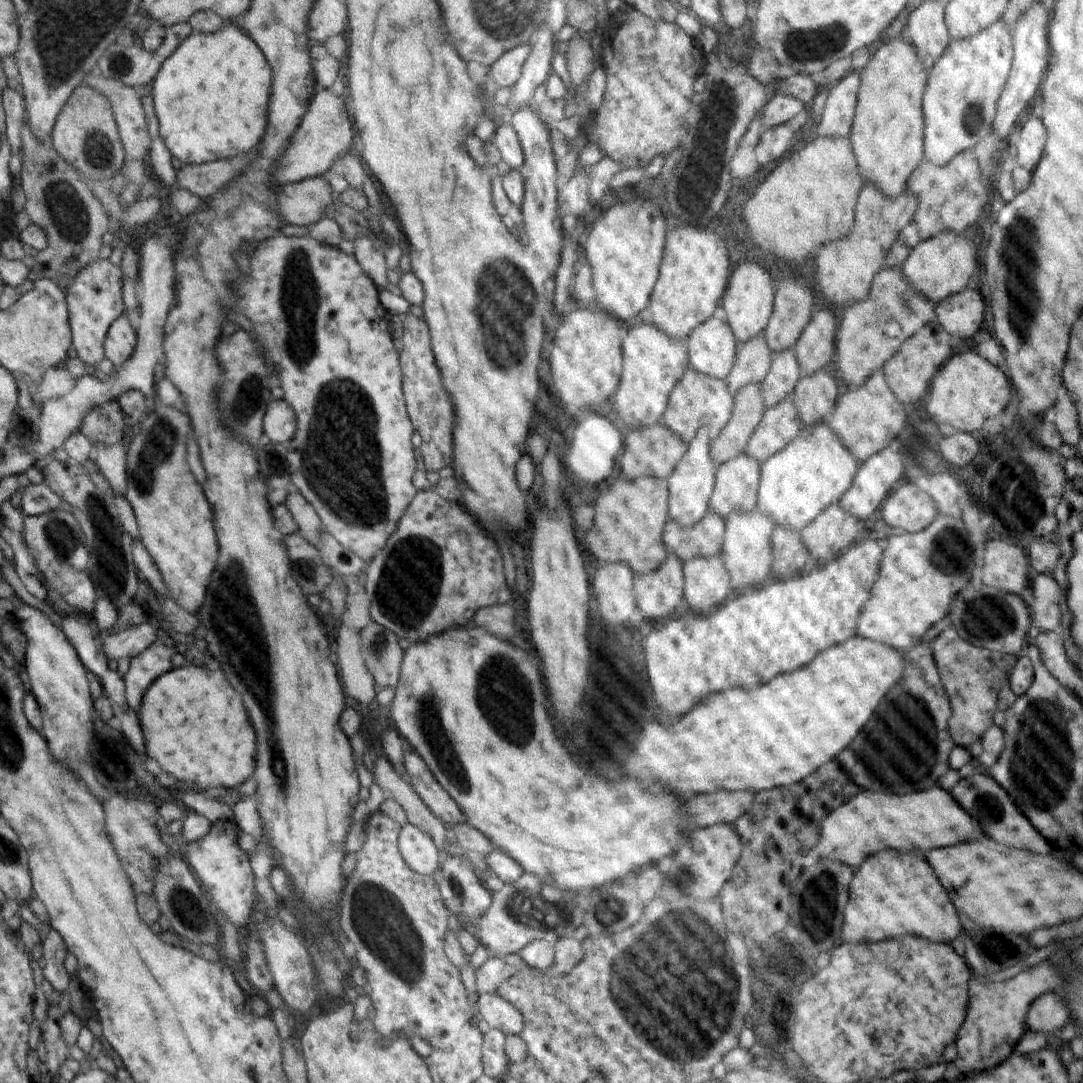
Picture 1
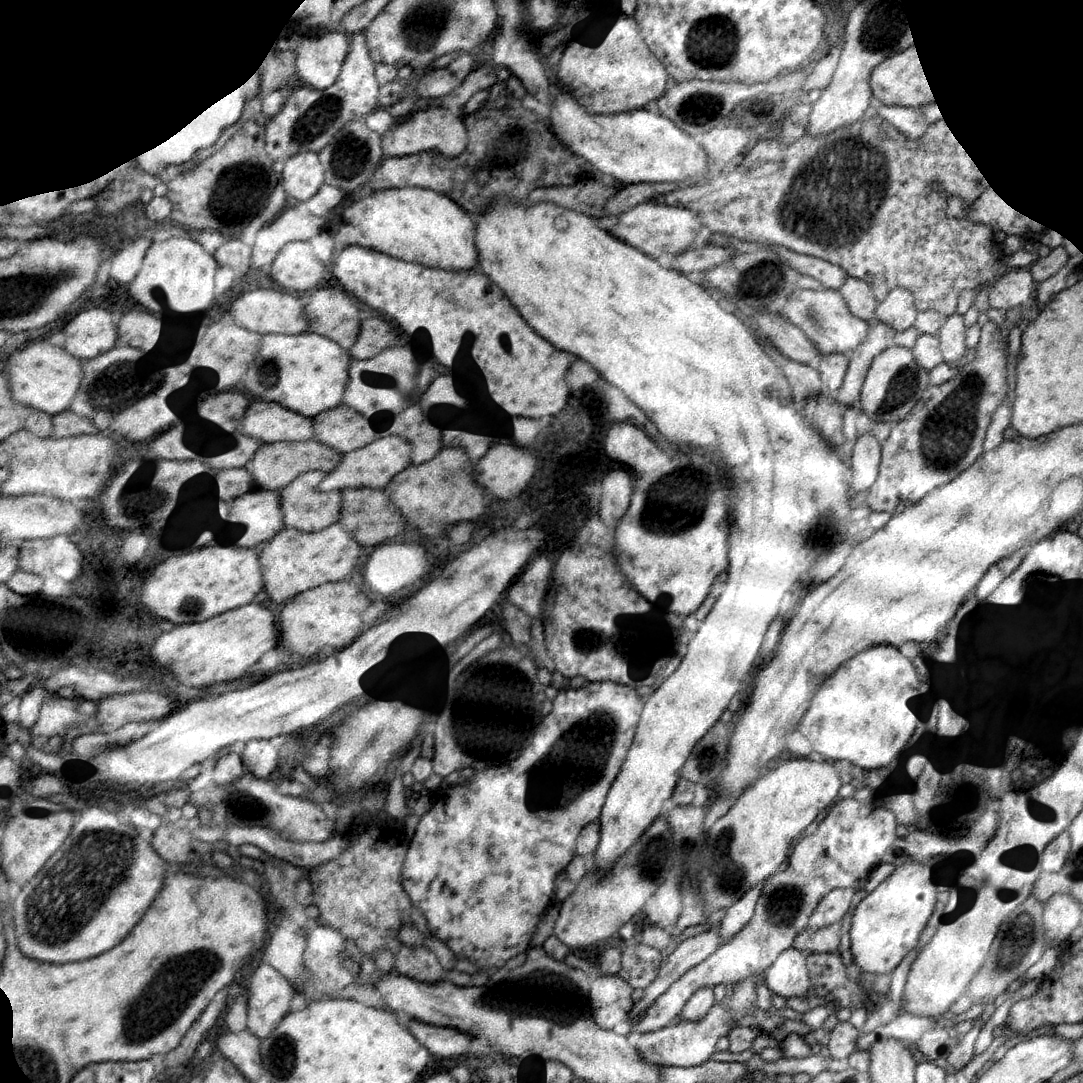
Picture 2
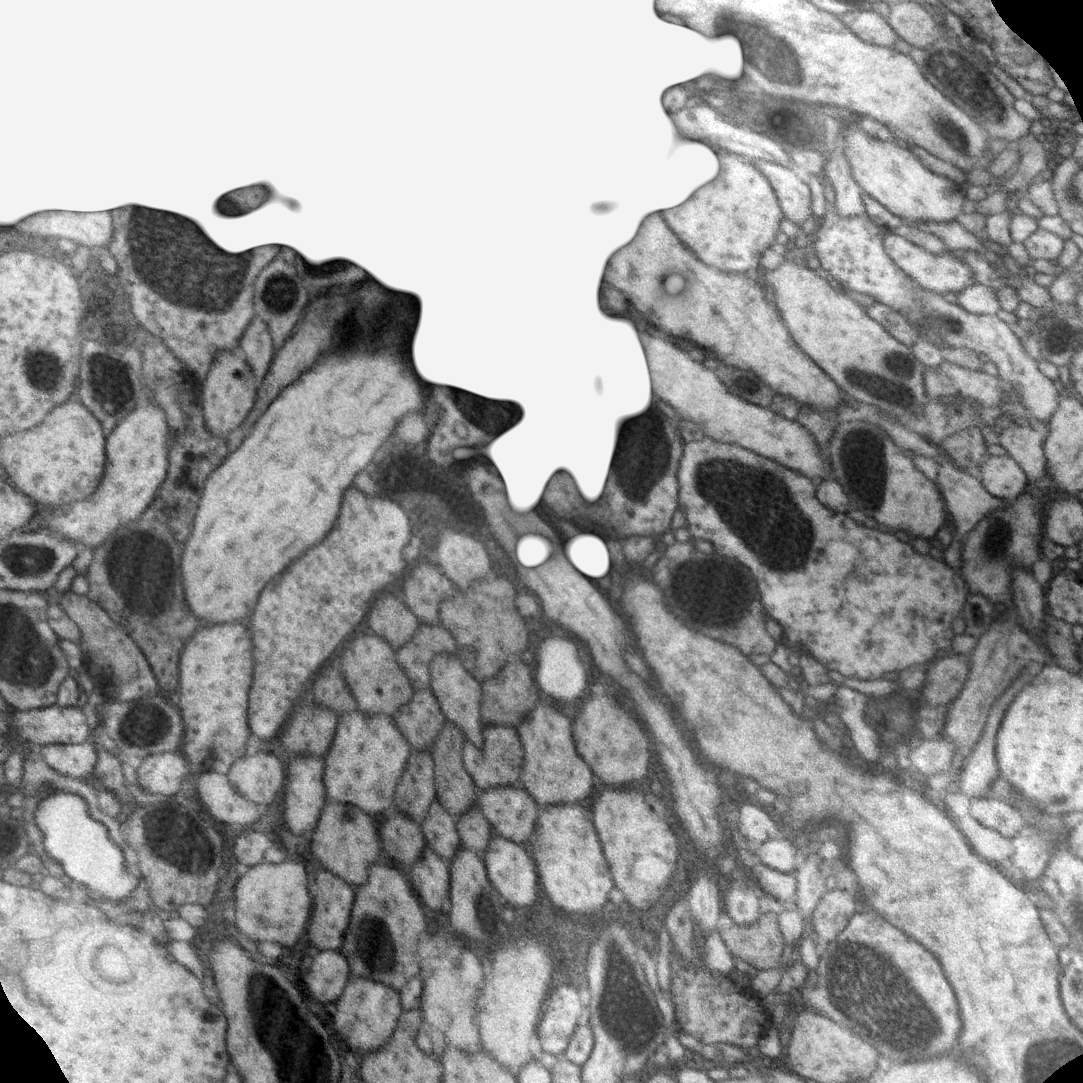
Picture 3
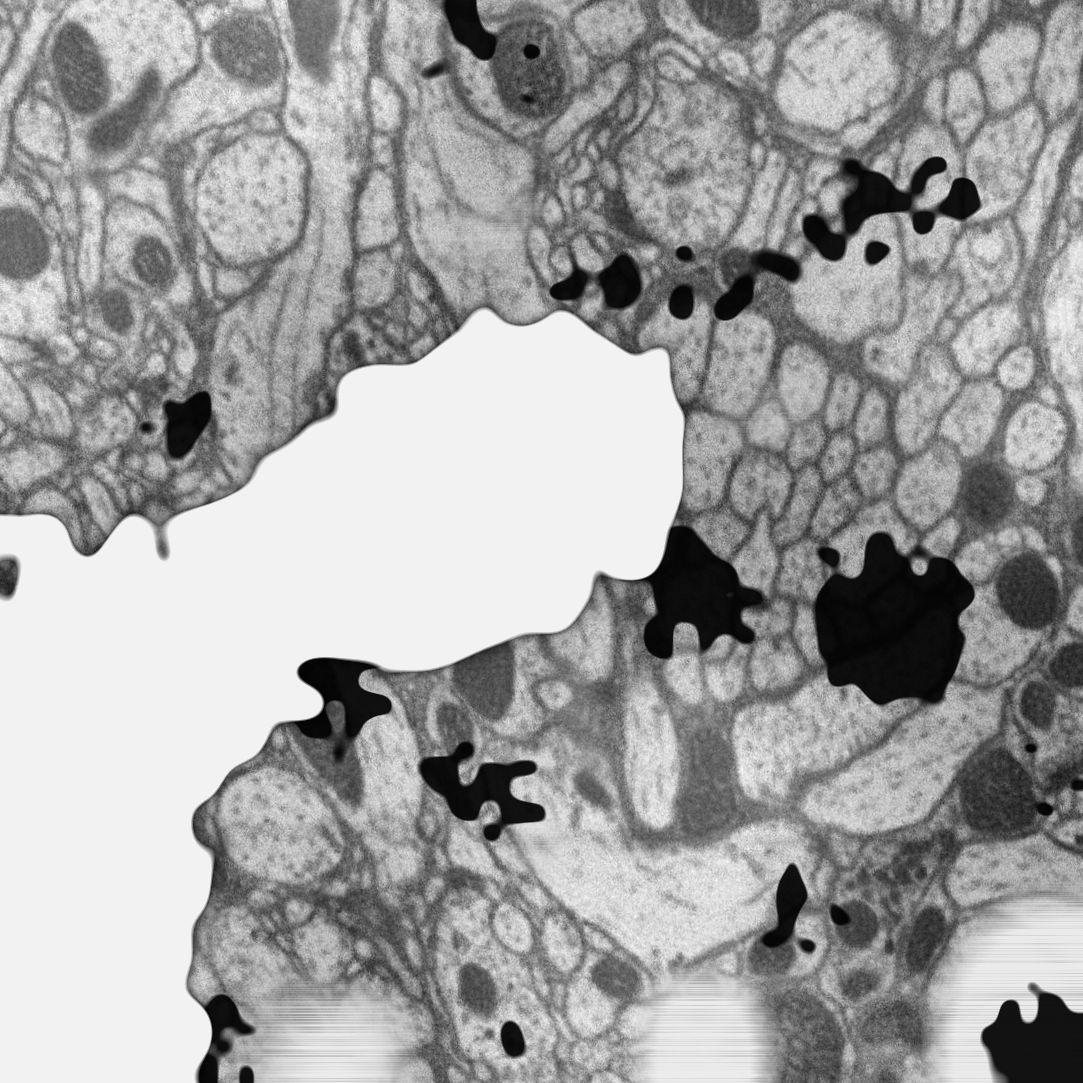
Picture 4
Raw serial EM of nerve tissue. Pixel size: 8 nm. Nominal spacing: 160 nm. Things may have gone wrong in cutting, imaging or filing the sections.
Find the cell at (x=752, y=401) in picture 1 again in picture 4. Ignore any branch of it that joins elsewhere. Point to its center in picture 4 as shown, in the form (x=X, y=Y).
(x=793, y=527)

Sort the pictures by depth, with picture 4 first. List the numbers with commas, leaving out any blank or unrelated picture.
4, 1, 3, 2

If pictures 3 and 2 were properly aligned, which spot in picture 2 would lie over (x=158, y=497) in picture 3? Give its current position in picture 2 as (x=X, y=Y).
(x=581, y=157)

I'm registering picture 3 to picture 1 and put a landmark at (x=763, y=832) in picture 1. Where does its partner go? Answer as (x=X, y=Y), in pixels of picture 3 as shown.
(x=196, y=422)

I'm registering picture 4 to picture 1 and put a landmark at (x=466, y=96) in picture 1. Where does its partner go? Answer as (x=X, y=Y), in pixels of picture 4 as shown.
(x=509, y=172)

